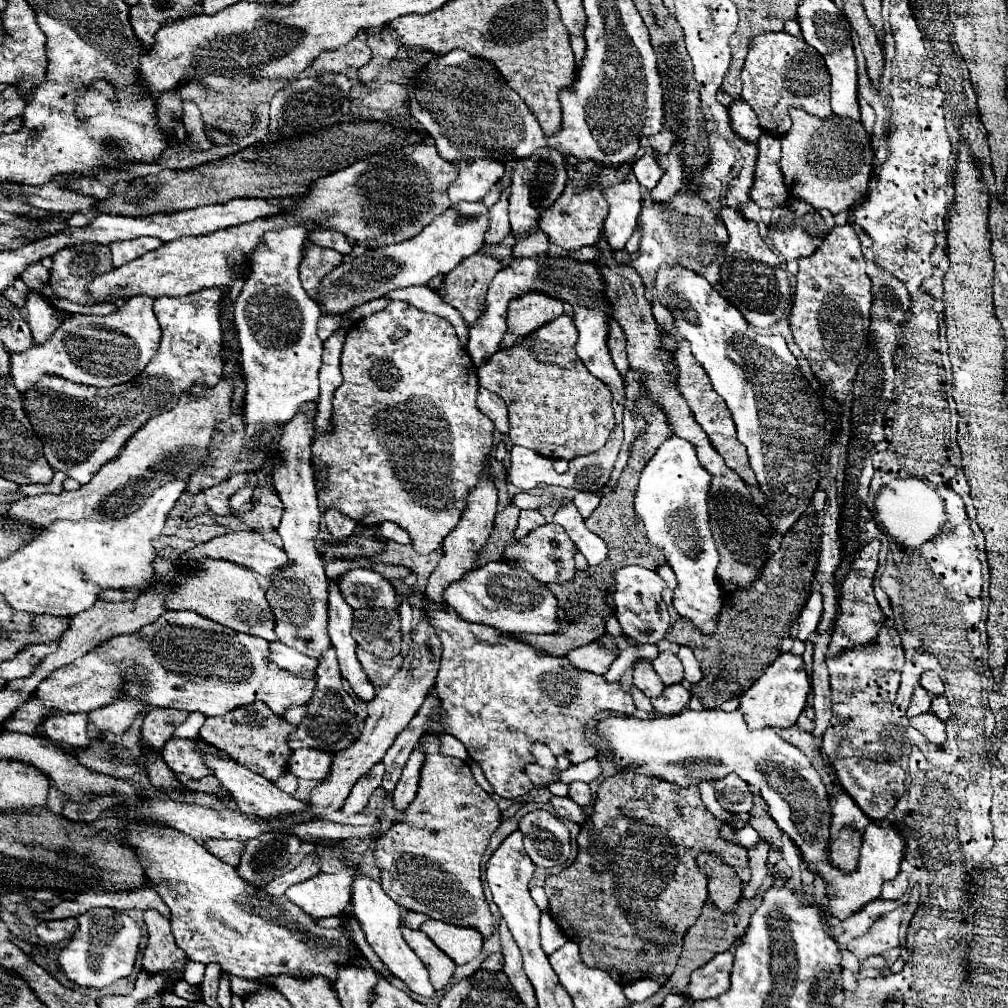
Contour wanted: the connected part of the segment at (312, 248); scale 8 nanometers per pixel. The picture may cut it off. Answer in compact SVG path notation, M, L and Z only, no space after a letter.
M307 243L305 247L305 257L301 261L299 273L301 273L301 283L305 287L305 291L317 299L317 285L319 281L333 271L339 263L341 263L343 255L339 251L333 249L325 249L325 247L317 247L313 243Z

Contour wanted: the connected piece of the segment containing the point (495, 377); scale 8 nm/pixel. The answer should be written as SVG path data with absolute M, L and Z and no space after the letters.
M567 313L557 319L541 325L527 337L523 337L517 345L509 349L499 349L489 361L485 361L479 369L479 385L495 391L509 407L509 441L513 445L523 445L551 459L573 459L577 455L587 455L589 451L599 451L609 433L613 431L613 395L609 395L609 387L605 387L597 377L585 371L581 359L577 359L575 351L577 343L577 327Z

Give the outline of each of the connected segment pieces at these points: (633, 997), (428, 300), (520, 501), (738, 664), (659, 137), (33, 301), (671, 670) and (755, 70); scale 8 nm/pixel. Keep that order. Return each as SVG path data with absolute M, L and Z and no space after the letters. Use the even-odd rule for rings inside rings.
M637 979L629 985L625 985L625 997L629 999L629 1003L641 1003L647 997L651 997L655 991L659 989L659 985L653 979Z
M405 287L405 289L397 289L397 291L389 291L391 299L399 299L399 301L405 301L425 313L433 313L433 315L439 315L443 319L447 319L455 331L457 331L457 337L461 341L463 347L467 347L469 343L469 325L465 323L465 319L459 315L459 311L445 303L439 293L431 291L429 287Z
M521 491L521 493L517 493L517 495L513 497L511 503L513 503L515 507L519 507L519 509L539 509L543 503L549 503L549 499L551 499L551 497L533 497L533 495Z
M809 507L805 511L805 515L801 515L801 519L783 535L781 547L765 563L763 575L749 589L737 591L731 597L727 597L727 601L723 603L723 609L719 615L719 627L715 633L703 635L695 625L689 623L689 619L683 619L683 617L679 617L671 625L671 629L667 631L667 639L675 641L679 645L689 645L693 649L697 661L701 663L703 679L699 683L691 685L691 695L697 695L705 709L719 709L723 701L739 697L743 691L743 685L745 685L745 689L749 689L753 685L753 681L763 675L765 667L769 667L769 663L773 663L781 655L781 643L785 637L789 637L791 625L797 621L797 617L799 617L801 609L805 607L805 601L811 593L809 589L811 589L811 581L815 575L819 543L821 543L819 515L813 507Z
M663 127L657 135L653 135L653 137L647 137L647 143L657 151L657 153L661 153L661 155L667 155L669 153L669 149L671 149L671 145L673 145L673 133L667 129L667 127Z
M31 291L27 297L25 315L27 315L27 323L31 325L35 343L45 343L45 339L49 339L49 335L53 335L53 331L57 329L57 319L53 317L53 309L47 297L35 291Z
M673 651L659 653L657 659L653 659L653 669L657 671L657 675L661 677L661 681L665 685L681 683L681 679L683 679L683 665Z
M787 31L779 33L763 33L751 41L749 53L745 57L745 65L741 71L743 93L751 109L757 113L759 125L769 135L781 137L791 127L789 107L797 107L817 115L819 119L829 119L833 115L829 107L829 73L823 57L803 41L803 37L793 37Z

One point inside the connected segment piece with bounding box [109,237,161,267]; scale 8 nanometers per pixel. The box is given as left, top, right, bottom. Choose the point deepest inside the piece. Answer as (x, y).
(123, 251)

